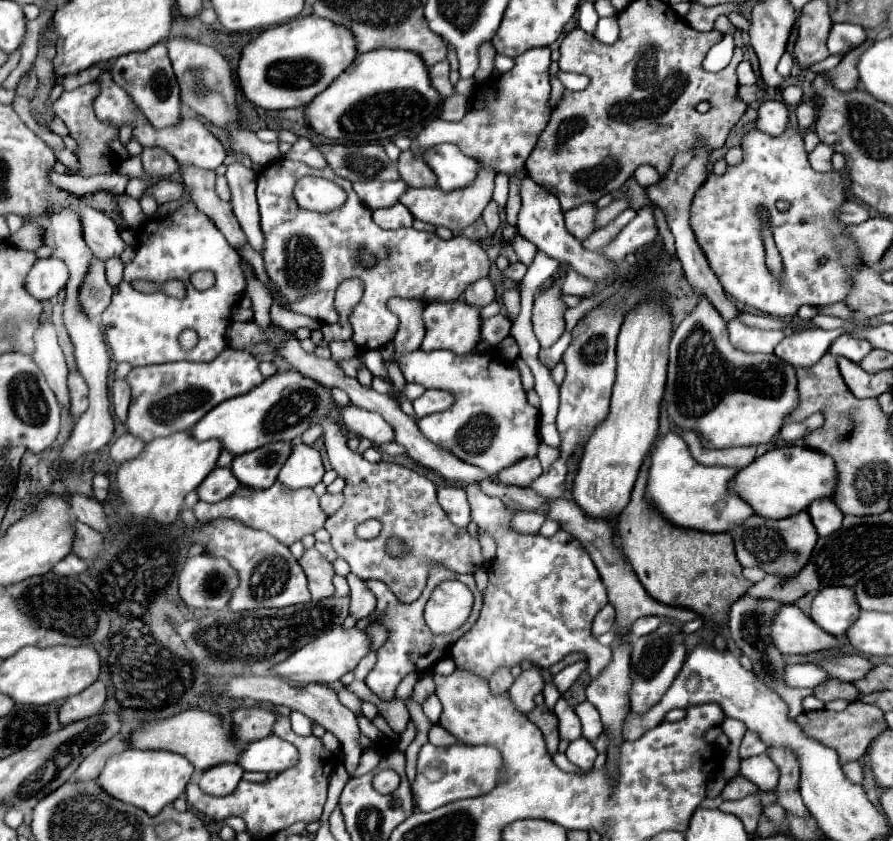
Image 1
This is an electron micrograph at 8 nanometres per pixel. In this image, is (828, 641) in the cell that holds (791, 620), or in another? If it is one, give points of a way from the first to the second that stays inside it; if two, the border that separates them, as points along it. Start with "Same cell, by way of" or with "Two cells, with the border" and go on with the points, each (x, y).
Same cell, by way of (810, 631)

